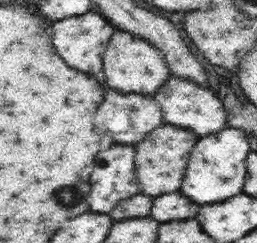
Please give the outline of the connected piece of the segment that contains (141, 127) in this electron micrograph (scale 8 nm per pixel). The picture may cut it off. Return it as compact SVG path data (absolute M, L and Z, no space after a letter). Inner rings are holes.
M107 88L105 100L101 102L97 110L97 124L105 126L109 134L113 136L115 142L125 145L136 145L141 142L153 128L157 128L163 122L159 103L154 99L154 95L144 95L141 93L121 94L114 88Z

